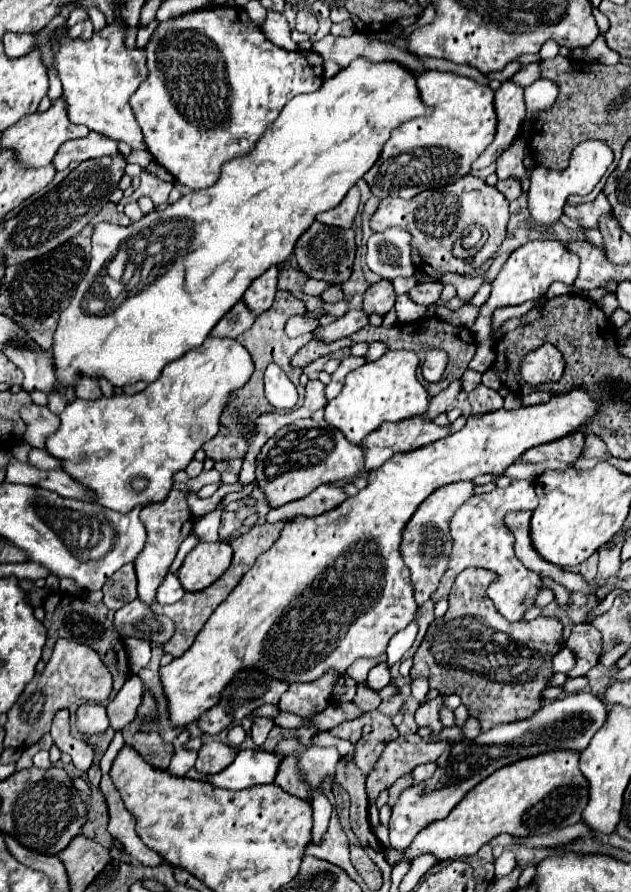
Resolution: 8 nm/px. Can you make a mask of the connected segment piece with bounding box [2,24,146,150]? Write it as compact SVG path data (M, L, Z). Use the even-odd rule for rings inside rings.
M118 24L104 26L100 32L94 32L90 40L70 38L66 30L52 30L40 34L6 34L2 42L6 56L12 60L22 58L32 50L40 50L42 64L54 68L62 82L62 98L72 124L84 124L88 130L104 134L116 142L126 142L132 148L146 148L140 126L128 104L128 98L138 90L140 82L146 80L146 60L144 50L124 46L124 28ZM48 38L58 40L60 48L56 52L50 50Z

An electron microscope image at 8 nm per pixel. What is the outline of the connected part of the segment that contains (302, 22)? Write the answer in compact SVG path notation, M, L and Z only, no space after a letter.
M298 10L298 14L296 14L296 30L314 36L316 30L318 30L316 16L312 12L308 12L308 10Z

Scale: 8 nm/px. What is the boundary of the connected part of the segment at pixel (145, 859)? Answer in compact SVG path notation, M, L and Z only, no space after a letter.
M102 776L100 782L100 790L104 794L106 806L108 806L108 832L114 836L114 840L122 842L126 852L136 858L138 862L142 862L144 866L158 866L162 864L160 854L156 854L154 850L150 850L136 834L134 830L134 816L124 808L124 802L120 798L120 792L114 788L110 776Z

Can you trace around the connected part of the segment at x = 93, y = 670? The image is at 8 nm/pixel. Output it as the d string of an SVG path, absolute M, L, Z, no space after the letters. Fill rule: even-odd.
M60 638L54 646L52 658L48 660L44 672L36 674L32 682L28 682L16 704L10 708L8 722L4 724L4 732L6 732L4 748L16 748L16 750L30 748L44 734L50 732L52 718L58 710L68 708L70 704L80 700L100 704L110 696L110 690L112 690L110 670L104 666L100 656L84 644Z

